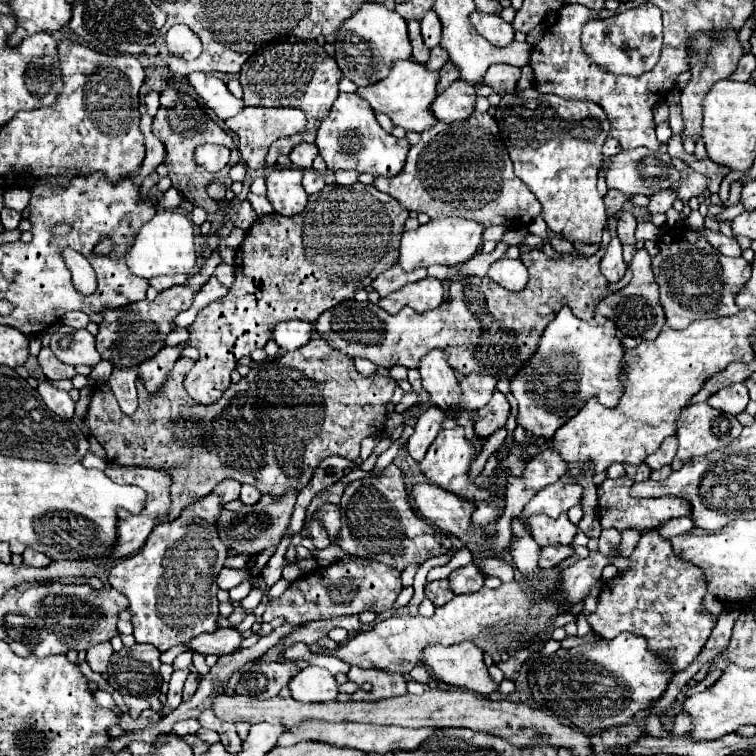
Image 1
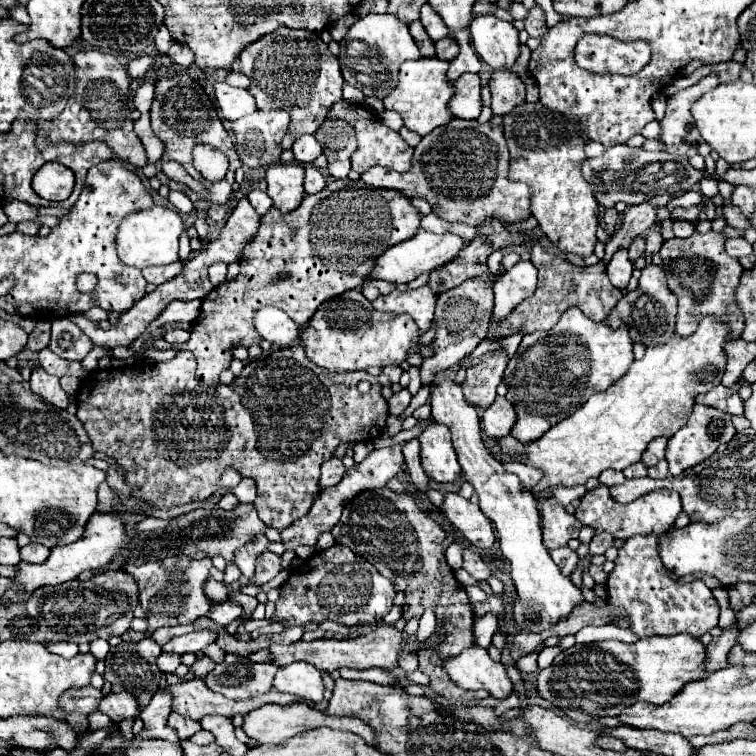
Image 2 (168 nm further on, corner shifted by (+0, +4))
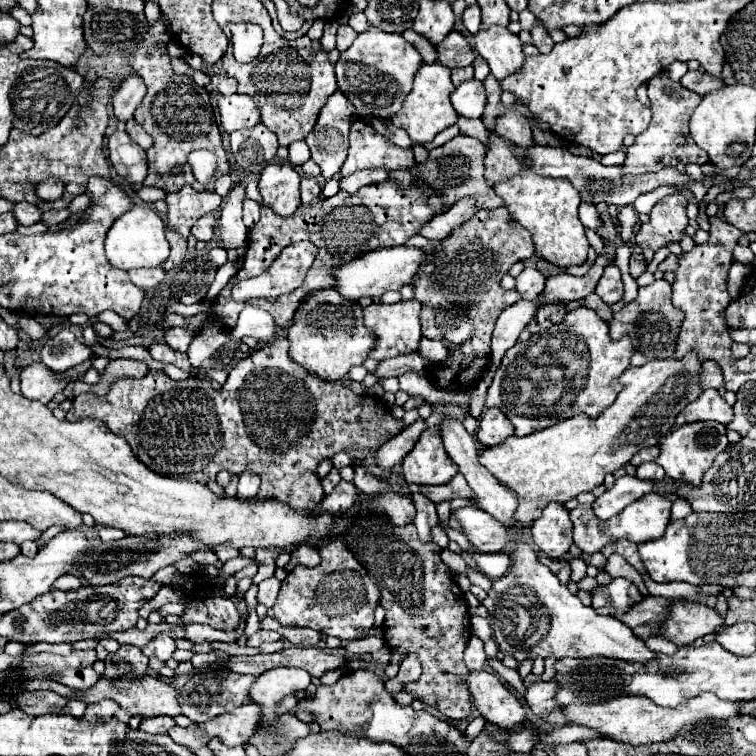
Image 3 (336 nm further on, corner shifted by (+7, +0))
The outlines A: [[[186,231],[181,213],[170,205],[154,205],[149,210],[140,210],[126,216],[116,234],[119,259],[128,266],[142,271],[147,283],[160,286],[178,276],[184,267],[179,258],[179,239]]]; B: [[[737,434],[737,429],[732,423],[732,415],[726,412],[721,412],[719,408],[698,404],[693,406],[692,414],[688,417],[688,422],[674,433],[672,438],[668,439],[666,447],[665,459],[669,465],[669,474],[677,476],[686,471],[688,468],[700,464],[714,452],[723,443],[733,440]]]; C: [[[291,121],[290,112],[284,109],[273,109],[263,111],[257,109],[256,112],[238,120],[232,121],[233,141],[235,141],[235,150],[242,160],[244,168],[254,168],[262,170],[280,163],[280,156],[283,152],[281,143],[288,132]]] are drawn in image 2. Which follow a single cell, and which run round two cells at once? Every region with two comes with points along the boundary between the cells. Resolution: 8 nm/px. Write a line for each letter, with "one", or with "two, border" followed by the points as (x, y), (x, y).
A: two, border (180, 261), (150, 265), (141, 270)
B: one
C: one

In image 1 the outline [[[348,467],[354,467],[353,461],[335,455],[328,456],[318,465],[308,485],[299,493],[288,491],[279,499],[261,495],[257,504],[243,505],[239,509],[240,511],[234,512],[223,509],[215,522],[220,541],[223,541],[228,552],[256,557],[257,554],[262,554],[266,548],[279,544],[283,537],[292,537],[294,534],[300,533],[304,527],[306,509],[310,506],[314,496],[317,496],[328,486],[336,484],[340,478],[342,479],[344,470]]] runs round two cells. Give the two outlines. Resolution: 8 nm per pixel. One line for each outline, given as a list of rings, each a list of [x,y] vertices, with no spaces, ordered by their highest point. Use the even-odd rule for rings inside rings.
[[[335,455],[328,456],[318,465],[308,485],[297,493],[296,503],[294,503],[294,509],[284,537],[292,537],[301,532],[300,530],[305,523],[306,509],[310,506],[314,496],[317,496],[328,486],[336,484],[340,478],[342,479],[344,470],[348,467],[354,467],[353,461]]]
[[[288,491],[279,499],[261,495],[261,499],[257,504],[243,505],[239,509],[240,511],[234,512],[223,509],[215,522],[220,541],[223,541],[228,552],[237,555],[256,557],[257,554],[262,554],[266,548],[279,544],[285,532],[287,532],[296,497],[297,492],[295,491]]]

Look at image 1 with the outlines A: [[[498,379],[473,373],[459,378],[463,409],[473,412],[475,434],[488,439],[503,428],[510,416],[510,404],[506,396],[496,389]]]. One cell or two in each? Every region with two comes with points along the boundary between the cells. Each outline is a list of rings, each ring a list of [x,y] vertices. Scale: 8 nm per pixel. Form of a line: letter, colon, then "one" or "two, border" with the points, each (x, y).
A: two, border (497, 389), (488, 401), (473, 413)

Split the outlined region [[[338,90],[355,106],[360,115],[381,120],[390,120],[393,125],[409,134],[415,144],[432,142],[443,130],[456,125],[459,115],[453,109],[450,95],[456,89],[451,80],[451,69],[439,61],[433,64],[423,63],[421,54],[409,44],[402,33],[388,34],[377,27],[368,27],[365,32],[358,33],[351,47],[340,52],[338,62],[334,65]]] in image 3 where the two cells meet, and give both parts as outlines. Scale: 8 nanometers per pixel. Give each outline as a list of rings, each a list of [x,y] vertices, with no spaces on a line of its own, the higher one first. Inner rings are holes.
[[[368,27],[365,32],[358,33],[349,49],[340,52],[334,70],[338,90],[345,93],[360,115],[390,120],[403,108],[405,97],[412,92],[414,76],[422,63],[419,51],[401,32],[388,34],[377,27]]]
[[[439,61],[433,64],[422,63],[414,76],[412,92],[405,97],[403,108],[393,116],[391,122],[406,131],[415,144],[432,142],[440,132],[456,125],[460,118],[450,102],[450,95],[455,89],[451,80],[451,69]]]

